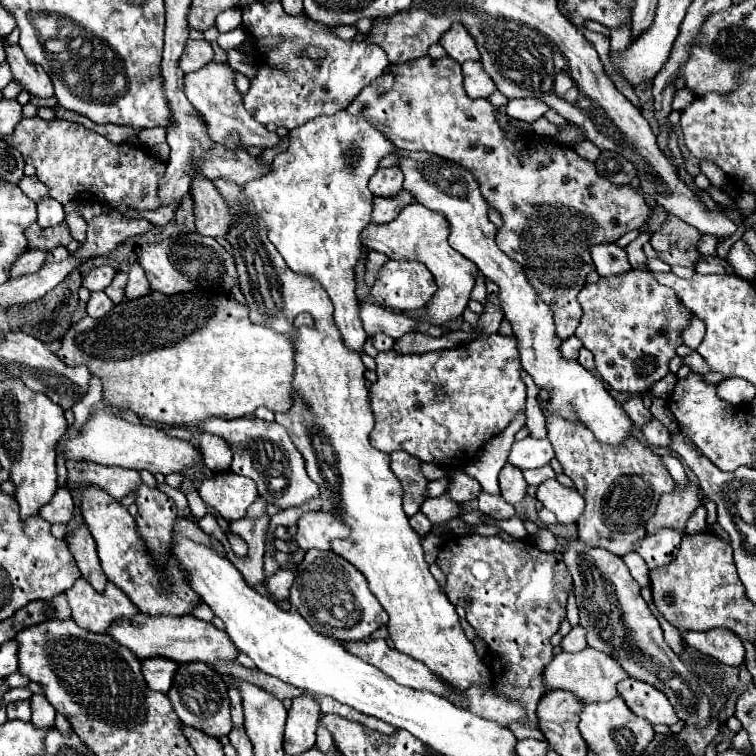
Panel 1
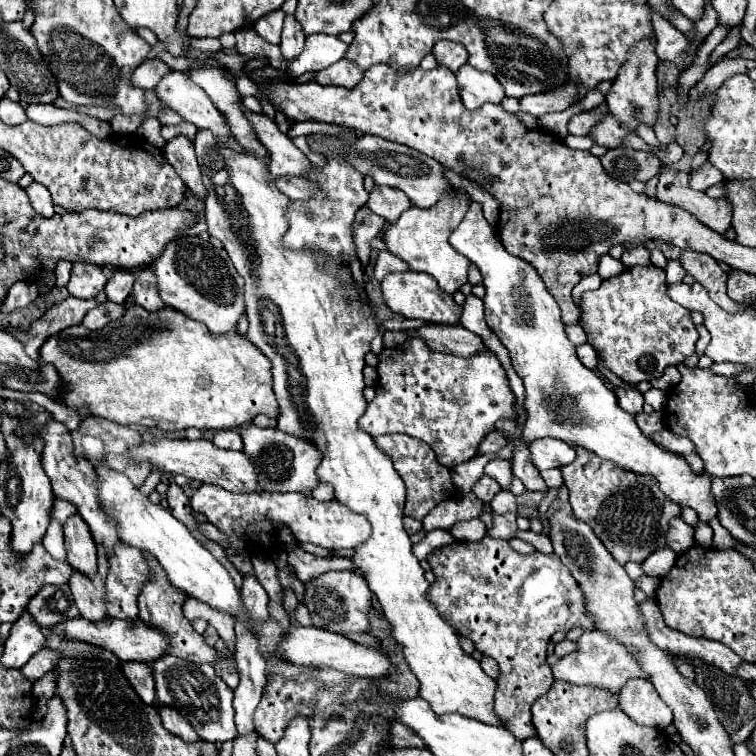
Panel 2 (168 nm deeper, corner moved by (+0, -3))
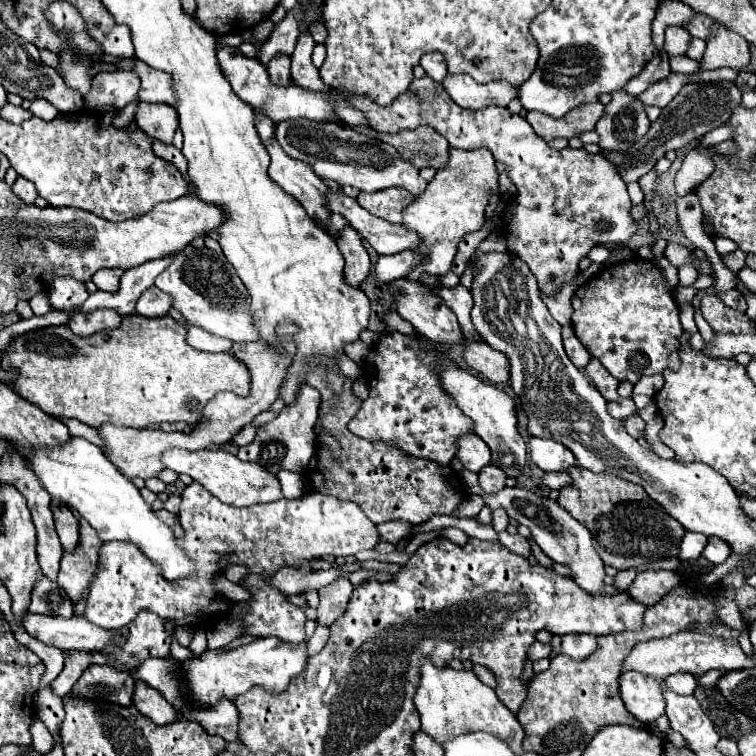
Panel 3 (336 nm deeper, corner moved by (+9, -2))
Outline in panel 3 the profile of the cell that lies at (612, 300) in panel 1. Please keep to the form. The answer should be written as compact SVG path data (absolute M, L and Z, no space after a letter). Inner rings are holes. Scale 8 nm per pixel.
M634 256L606 264L592 274L572 298L574 334L618 380L634 384L640 376L652 376L666 368L678 370L680 336L684 330L678 318L680 308L672 292L654 260Z

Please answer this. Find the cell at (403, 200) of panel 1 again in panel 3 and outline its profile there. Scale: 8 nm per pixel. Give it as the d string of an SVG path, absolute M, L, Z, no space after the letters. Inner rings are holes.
M346 226L340 234L338 248L344 256L344 280L358 288L370 274L370 258L366 248L362 246L362 240L356 230Z

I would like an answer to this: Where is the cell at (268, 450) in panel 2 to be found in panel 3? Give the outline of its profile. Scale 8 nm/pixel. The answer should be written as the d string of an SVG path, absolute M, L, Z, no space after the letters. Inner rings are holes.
M304 384L296 400L282 408L276 420L264 424L258 428L256 438L246 448L240 448L238 458L246 462L260 462L268 472L276 474L280 470L292 470L292 472L304 472L314 450L316 450L316 434L314 424L318 420L318 406L320 406L320 392L308 384Z

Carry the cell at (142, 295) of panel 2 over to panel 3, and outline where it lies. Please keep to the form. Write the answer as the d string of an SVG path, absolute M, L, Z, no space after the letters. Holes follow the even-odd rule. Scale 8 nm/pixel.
M152 286L138 298L136 312L140 316L158 318L158 316L166 316L170 306L172 306L172 298L168 294L164 294L162 290L158 290L156 286Z

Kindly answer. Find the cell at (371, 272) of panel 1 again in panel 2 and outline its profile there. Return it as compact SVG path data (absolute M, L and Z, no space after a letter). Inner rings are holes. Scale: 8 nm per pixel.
M379 251L375 261L375 279L383 281L383 277L393 271L407 271L407 265L399 257L391 255L389 251Z

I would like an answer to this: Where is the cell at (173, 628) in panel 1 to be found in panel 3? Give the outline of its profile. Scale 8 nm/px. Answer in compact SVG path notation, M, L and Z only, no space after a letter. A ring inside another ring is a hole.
M24 612L22 626L32 638L36 638L48 646L62 648L62 650L76 648L76 650L100 652L108 644L122 642L122 638L118 638L118 634L114 634L112 630L94 626L84 616L82 618L76 618L76 616L54 618L54 616Z

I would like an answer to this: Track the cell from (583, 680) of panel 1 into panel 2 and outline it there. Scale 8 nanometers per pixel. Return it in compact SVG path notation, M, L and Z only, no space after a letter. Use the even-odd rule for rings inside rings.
M585 631L577 639L577 643L579 643L579 649L575 653L561 657L553 665L555 679L571 685L591 685L591 687L605 689L609 693L619 693L619 689L629 679L643 677L643 669L639 667L639 663L635 663L635 659L631 659L631 653L627 651L627 647L621 647L621 643L615 643L613 639L603 637L601 631Z

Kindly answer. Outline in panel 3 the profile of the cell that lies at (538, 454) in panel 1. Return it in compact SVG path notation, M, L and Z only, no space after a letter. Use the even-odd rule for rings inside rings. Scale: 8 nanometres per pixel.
M532 438L530 444L530 456L532 462L542 468L544 472L552 470L568 470L570 466L576 466L574 454L556 440L544 440L544 438Z

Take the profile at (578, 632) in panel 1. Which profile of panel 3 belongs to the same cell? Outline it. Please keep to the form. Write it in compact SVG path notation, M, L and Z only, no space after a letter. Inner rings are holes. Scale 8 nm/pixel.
M534 642L534 644L528 648L528 660L530 660L530 662L540 660L540 658L548 658L548 656L550 656L550 644Z

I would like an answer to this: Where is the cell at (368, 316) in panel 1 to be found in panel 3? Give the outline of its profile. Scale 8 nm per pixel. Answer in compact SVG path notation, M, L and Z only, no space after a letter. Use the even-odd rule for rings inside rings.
M472 342L466 346L464 360L470 368L480 372L494 384L510 380L510 362L508 356L490 348L486 342Z

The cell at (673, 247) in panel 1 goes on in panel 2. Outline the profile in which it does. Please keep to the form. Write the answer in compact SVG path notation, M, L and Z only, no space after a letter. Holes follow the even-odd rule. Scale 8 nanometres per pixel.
M683 251L677 261L697 283L707 287L711 299L719 307L723 307L725 311L735 311L735 307L739 307L735 301L727 297L727 273L719 267L719 263L711 255Z

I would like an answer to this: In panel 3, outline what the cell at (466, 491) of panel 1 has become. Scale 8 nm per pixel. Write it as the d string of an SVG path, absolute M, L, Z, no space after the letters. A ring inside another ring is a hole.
M488 464L482 472L480 472L480 486L484 492L498 492L506 486L506 474L502 470L498 470L494 464Z

